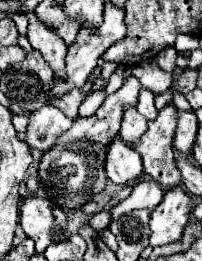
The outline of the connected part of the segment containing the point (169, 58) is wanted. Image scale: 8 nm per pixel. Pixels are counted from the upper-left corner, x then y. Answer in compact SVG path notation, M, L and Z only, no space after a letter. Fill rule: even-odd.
M166 47L164 51L160 51L160 55L156 57L156 61L158 61L158 67L162 69L162 71L174 71L174 67L176 67L176 57L178 57L178 51L174 49L174 47Z

